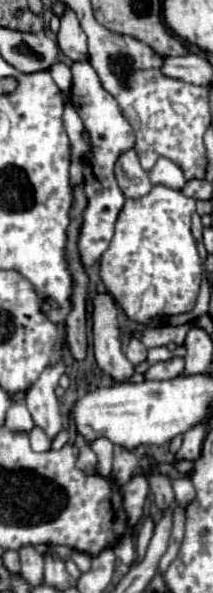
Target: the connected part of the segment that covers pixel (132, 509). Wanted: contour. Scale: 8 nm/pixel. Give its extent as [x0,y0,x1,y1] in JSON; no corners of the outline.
[121,475,149,525]

